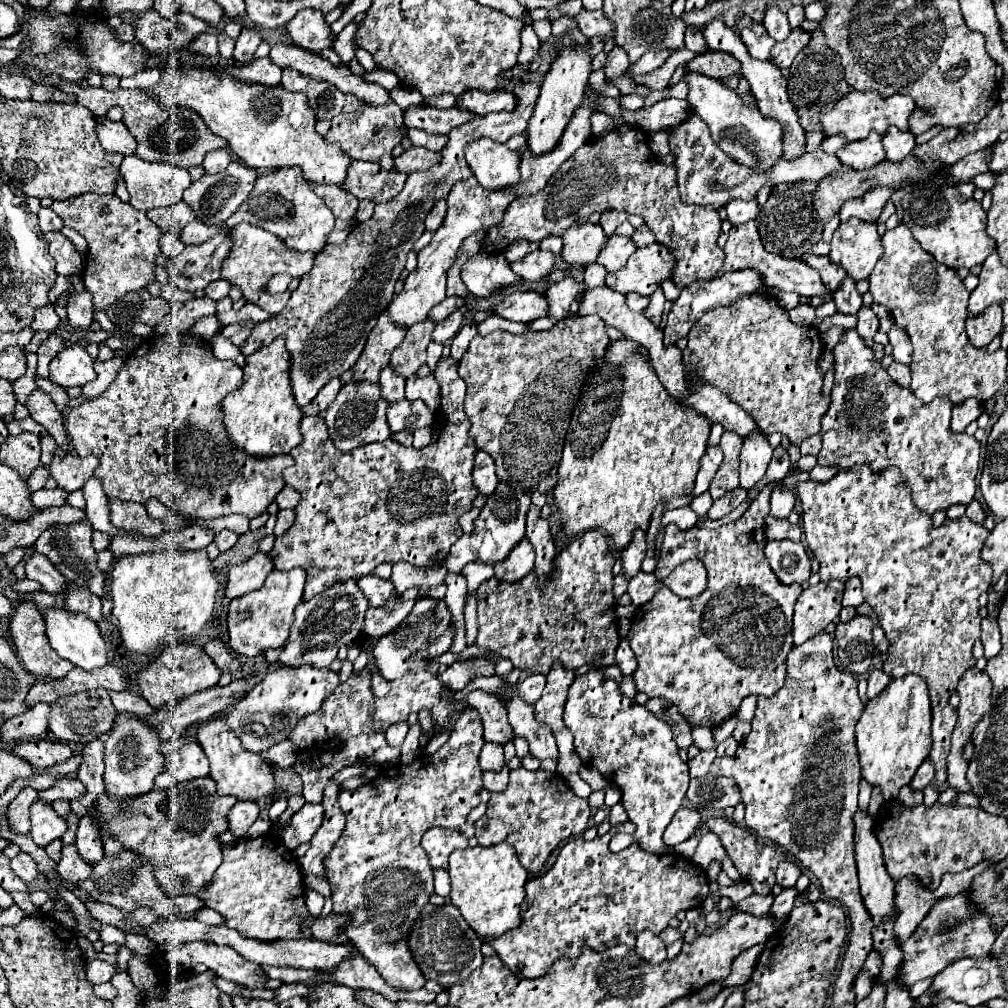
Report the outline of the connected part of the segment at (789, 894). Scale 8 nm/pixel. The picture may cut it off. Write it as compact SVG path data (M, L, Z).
M797 887L783 889L783 891L775 897L775 901L773 901L773 905L771 905L771 913L773 913L773 917L777 917L777 919L787 917L789 911L791 911L791 907L793 907L793 903L795 903L795 899L797 899L797 895L799 895Z

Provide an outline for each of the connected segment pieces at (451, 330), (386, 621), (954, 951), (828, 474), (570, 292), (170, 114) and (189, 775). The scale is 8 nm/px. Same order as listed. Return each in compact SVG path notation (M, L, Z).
M463 307L463 309L459 309L457 313L453 313L449 319L437 323L431 341L433 341L433 343L447 343L451 337L455 337L455 333L457 333L457 331L461 329L461 325L463 325L463 313L465 313L465 311L467 311L467 309Z
M393 597L389 601L385 601L385 605L381 605L381 607L369 607L365 613L363 631L375 639L385 637L387 633L397 629L407 619L407 615L415 603L416 600L401 601L401 597Z
M971 889L961 891L953 897L939 899L913 935L901 945L903 961L899 965L897 983L901 987L911 987L921 979L935 977L941 969L963 957L985 957L997 939L997 929L991 923L991 917L973 903Z
M815 465L809 475L811 475L811 479L817 481L817 483L827 483L827 481L835 475L835 469L833 469L833 467L827 469L827 467L823 467L823 465Z
M565 277L565 279L557 281L557 283L553 283L545 291L545 295L549 297L549 305L551 305L549 317L563 319L569 313L569 305L581 295L581 287L579 287L579 283L575 279Z
M61 85L61 91L73 93L77 97L77 103L81 103L97 117L104 116L115 105L121 107L123 109L121 121L129 129L129 133L137 139L135 155L141 157L143 161L171 163L171 165L177 165L181 169L189 169L191 165L201 165L209 151L227 149L227 147L219 145L221 143L219 137L207 129L205 121L199 115L195 115L195 113L189 115L187 107L175 107L175 109L163 107L159 101L155 101L151 95L147 95L147 91L141 91L141 89L107 91L103 87L83 89L79 85Z
M191 741L179 751L165 755L165 771L171 773L177 781L197 779L209 775L209 761L203 749L195 741Z

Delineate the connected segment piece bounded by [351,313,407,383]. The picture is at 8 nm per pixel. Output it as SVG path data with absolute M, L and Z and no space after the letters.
M383 313L379 317L375 329L369 333L369 339L367 339L367 345L365 345L361 357L351 367L353 381L355 383L361 383L361 381L377 383L381 369L389 361L389 353L393 353L393 349L403 341L405 333L407 331L397 329L397 325L393 325L389 321L389 317L385 317L385 313Z

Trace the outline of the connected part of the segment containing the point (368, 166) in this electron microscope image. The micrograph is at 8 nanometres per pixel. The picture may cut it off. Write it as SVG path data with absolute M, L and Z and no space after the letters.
M355 161L353 169L349 169L349 181L345 181L345 189L357 199L383 203L393 199L403 189L405 177L407 175L399 171L387 171L377 163Z

